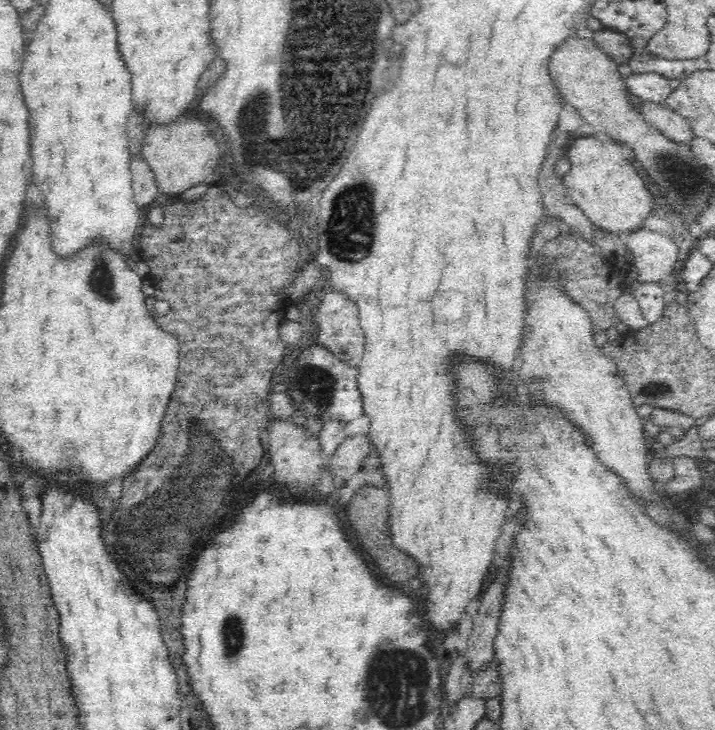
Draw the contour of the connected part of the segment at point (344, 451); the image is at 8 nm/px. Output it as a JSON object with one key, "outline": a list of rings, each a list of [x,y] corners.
{"outline":[[[367,435],[347,437],[326,462],[336,482],[348,482],[360,469],[360,462],[372,452]]]}

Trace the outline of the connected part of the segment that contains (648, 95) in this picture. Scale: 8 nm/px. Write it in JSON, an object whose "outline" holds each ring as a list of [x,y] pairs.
{"outline":[[[641,74],[623,77],[627,92],[633,97],[638,96],[646,103],[664,104],[667,96],[673,91],[669,81],[660,74]]]}

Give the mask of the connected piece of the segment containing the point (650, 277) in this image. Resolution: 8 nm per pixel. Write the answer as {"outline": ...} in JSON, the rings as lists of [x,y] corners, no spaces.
{"outline":[[[646,228],[632,231],[625,243],[633,253],[636,276],[620,283],[621,294],[632,293],[637,284],[664,283],[678,262],[678,247],[672,239]]]}

